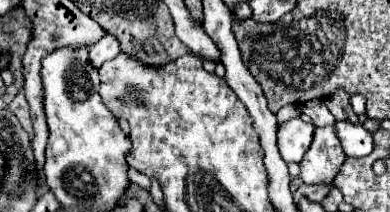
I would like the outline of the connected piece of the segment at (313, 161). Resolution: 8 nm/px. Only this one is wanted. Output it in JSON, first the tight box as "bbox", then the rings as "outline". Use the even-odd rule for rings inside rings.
{"bbox":[299,126,345,184],"outline":[[[331,126],[315,128],[313,144],[299,162],[299,178],[305,184],[331,184],[333,178],[339,174],[343,160],[345,152],[335,130]]]}

